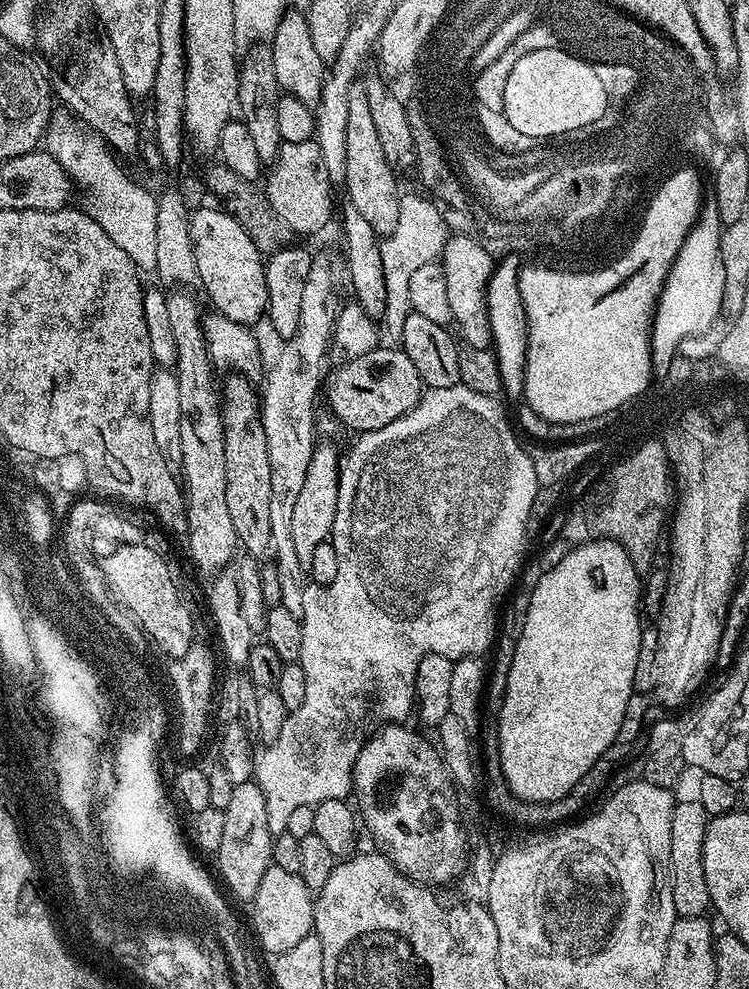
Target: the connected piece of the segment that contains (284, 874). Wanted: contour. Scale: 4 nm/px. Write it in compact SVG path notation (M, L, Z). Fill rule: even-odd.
M270 866L258 882L258 894L250 901L252 924L256 927L256 936L260 944L271 954L290 950L302 942L314 928L314 893L302 882L299 873L291 873L275 866Z

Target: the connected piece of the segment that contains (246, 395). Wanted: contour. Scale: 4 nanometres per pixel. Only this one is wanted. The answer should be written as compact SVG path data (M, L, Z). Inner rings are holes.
M238 374L232 376L224 384L224 396L222 392L222 419L224 425L224 444L226 460L226 499L227 509L233 518L234 534L239 547L247 551L249 557L261 558L271 549L270 534L270 462L266 450L266 430L262 426L260 417L261 397L245 381L245 377Z

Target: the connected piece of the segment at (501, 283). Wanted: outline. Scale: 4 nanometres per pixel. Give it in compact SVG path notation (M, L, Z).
M518 254L504 257L493 269L488 282L487 306L492 332L492 348L498 362L502 392L512 400L520 400L524 388L524 370L527 364L527 316L521 302L519 270L522 266Z

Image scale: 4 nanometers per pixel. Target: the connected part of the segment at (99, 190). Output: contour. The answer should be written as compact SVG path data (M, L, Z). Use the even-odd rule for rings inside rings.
M55 119L49 125L46 133L47 152L62 166L64 173L72 179L73 185L80 187L81 184L93 196L91 215L95 216L102 230L106 230L108 237L118 246L122 246L126 254L130 254L137 269L155 269L157 254L154 251L154 230L157 197L141 183L135 184L128 178L116 165L117 159L103 140L87 134L71 119L68 120Z

